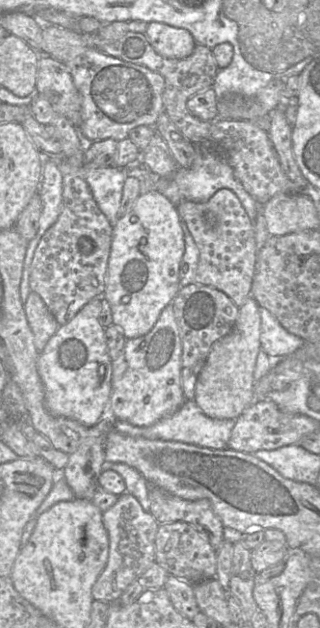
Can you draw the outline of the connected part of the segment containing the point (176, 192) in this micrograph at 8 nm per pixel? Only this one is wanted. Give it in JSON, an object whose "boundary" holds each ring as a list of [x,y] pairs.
{"boundary":[[[195,144],[195,160],[189,168],[179,167],[170,177],[160,177],[154,173],[145,172],[146,183],[144,189],[155,189],[169,199],[175,206],[183,201],[206,202],[218,190],[225,188],[233,191],[246,210],[249,218],[253,221],[258,216],[261,206],[244,189],[242,184],[235,178],[232,167],[225,156],[213,151],[206,144]]]}

